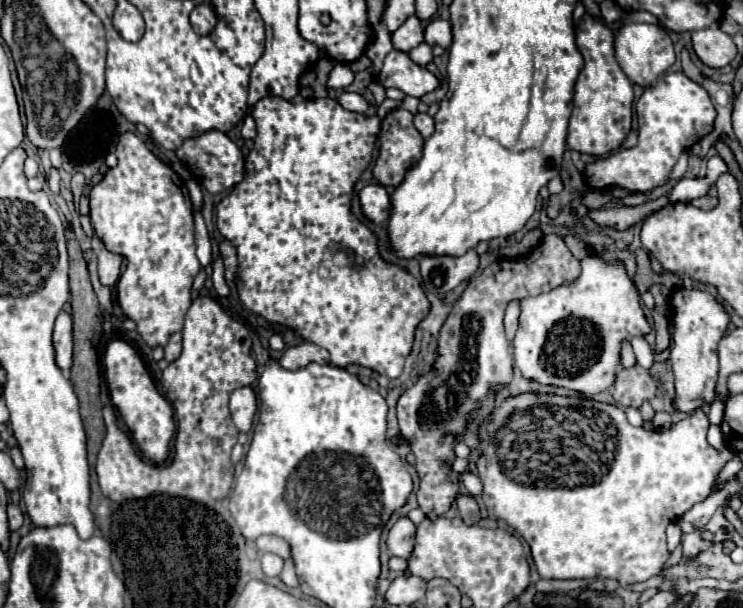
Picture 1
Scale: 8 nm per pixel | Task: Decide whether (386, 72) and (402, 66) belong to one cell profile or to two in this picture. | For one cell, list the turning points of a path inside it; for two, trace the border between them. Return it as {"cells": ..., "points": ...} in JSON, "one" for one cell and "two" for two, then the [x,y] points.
{"cells":"one","points":[[394,68]]}

